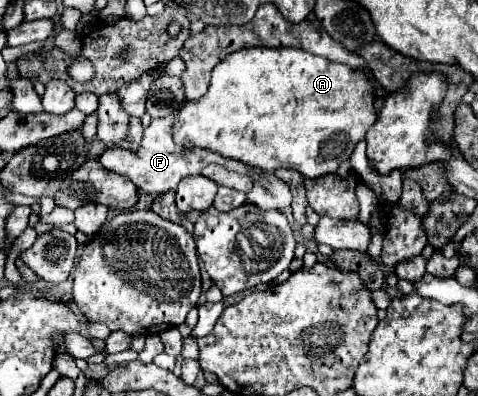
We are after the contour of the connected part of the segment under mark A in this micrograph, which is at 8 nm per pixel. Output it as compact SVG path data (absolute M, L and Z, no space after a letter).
M246 48L246 50L234 52L234 54L226 56L222 62L218 62L218 66L212 70L210 88L202 98L186 100L178 108L178 118L174 120L174 142L182 148L204 148L204 150L210 150L210 152L218 152L226 158L234 158L234 160L238 160L246 166L258 168L260 172L274 172L276 168L292 168L292 170L300 172L306 178L318 178L322 174L334 174L338 170L340 162L350 158L354 146L364 138L366 126L370 126L370 122L374 122L374 94L372 94L372 84L370 84L368 76L362 70L352 70L350 66L324 60L320 56L304 52L300 48L282 48L282 50Z

